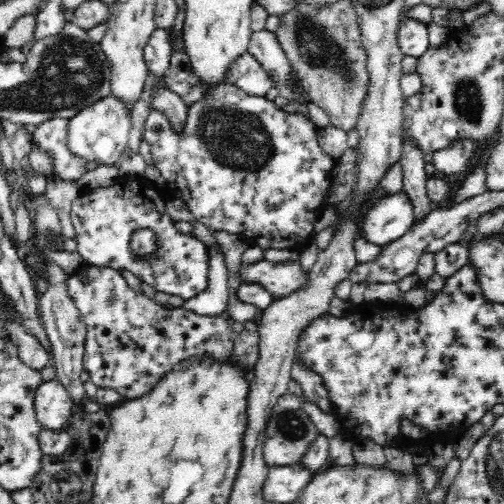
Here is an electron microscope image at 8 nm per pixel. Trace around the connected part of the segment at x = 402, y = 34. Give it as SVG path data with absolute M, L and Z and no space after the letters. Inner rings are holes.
M404 16L398 24L397 43L404 55L423 56L430 47L427 24Z

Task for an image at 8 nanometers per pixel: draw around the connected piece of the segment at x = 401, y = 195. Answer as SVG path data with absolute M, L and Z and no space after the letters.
M404 190L382 197L376 205L364 214L362 236L366 240L384 246L405 232L414 224L414 206Z

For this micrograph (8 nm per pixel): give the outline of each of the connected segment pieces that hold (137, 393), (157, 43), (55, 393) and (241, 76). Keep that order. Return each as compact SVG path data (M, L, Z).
M85 264L70 274L68 292L80 309L87 326L87 337L83 356L83 368L97 388L113 388L123 399L141 398L154 386L162 374L175 367L184 358L195 355L213 354L214 358L230 357L236 333L231 322L222 314L196 314L192 310L169 307L154 301L130 288L119 270L108 266Z
M157 28L144 50L147 68L154 76L166 75L170 68L172 52L170 33L167 29Z
M56 378L43 381L35 394L35 412L42 429L64 431L69 427L74 400Z
M248 51L230 64L224 74L224 80L228 84L237 86L246 94L262 95L266 97L268 90L273 87L268 73Z

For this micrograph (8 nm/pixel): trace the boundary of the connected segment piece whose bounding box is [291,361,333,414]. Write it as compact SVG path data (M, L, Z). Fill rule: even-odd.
M295 361L291 368L291 378L301 384L302 398L305 401L316 404L326 414L333 413L326 387L318 374L310 372L303 368L302 364L298 364L298 361Z

